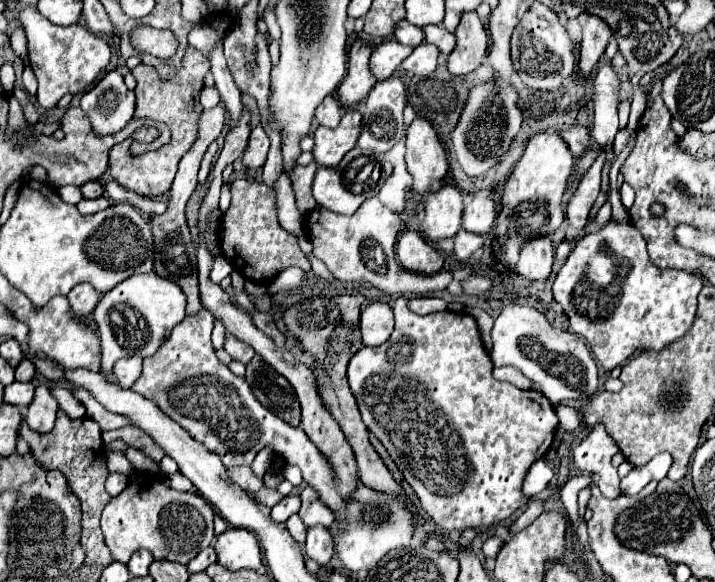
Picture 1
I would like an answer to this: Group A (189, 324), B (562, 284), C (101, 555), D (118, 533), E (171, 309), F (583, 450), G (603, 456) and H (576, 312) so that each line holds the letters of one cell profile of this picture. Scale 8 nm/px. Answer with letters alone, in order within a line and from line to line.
A
B H
C
D
E
F G

